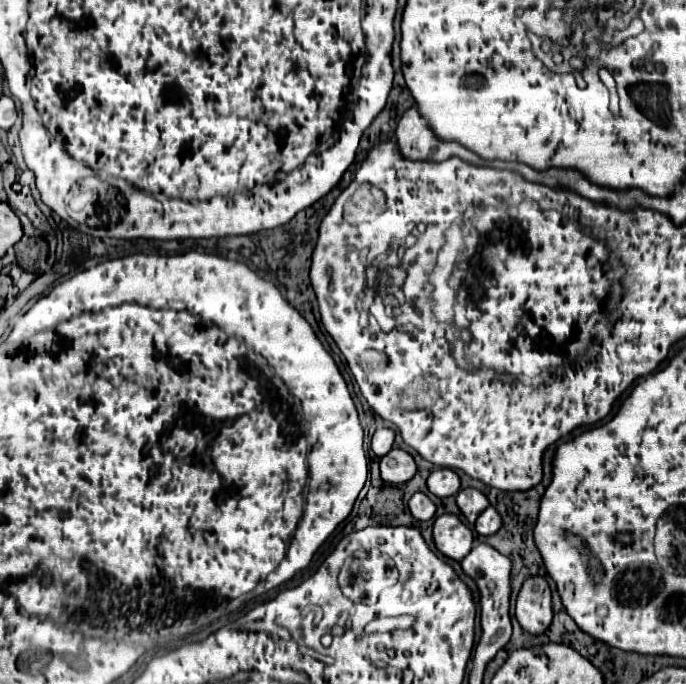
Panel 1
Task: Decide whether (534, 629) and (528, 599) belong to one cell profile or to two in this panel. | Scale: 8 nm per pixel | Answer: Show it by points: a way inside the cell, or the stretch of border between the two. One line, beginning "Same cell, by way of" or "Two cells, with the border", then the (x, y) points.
Same cell, by way of (534, 613)

